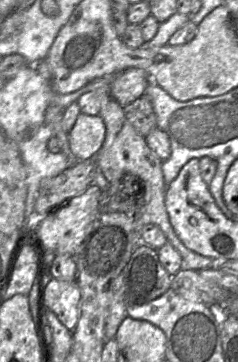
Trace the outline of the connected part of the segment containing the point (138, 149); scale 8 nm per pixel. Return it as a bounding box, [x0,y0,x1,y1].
[94,87,212,271]

